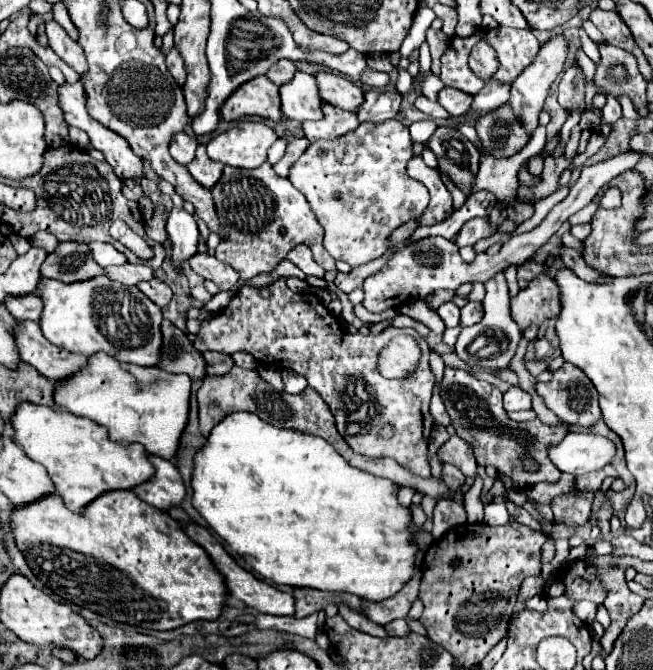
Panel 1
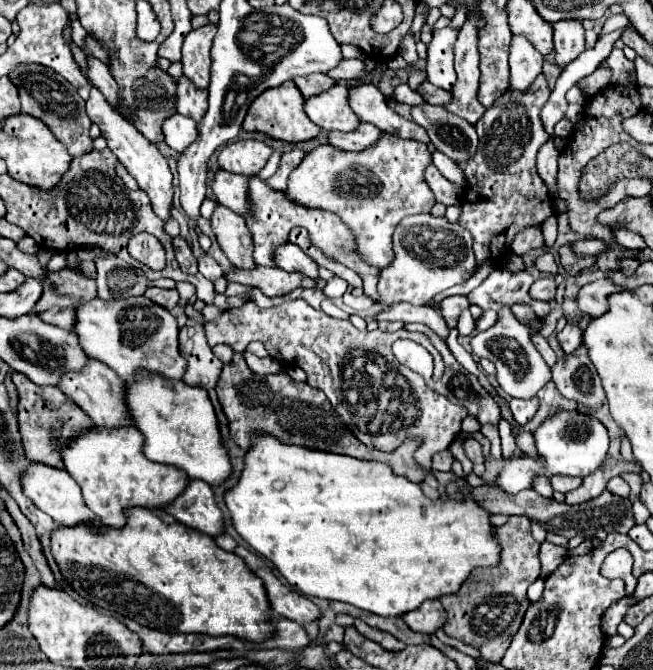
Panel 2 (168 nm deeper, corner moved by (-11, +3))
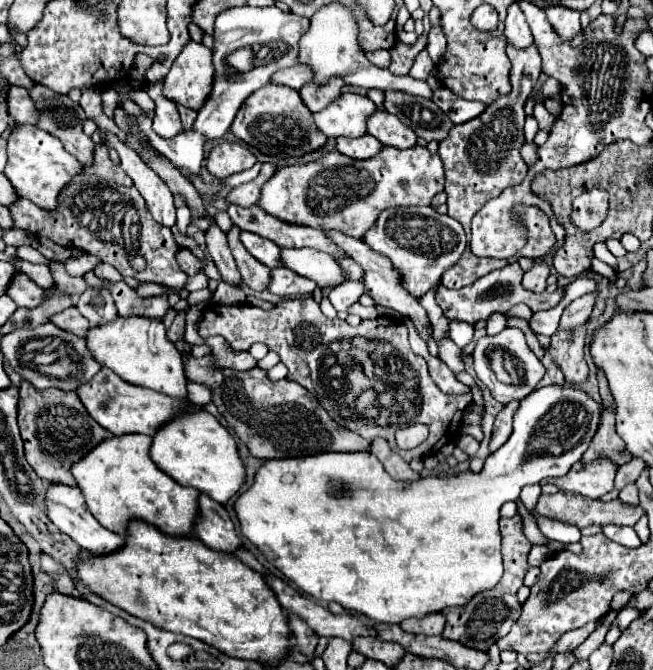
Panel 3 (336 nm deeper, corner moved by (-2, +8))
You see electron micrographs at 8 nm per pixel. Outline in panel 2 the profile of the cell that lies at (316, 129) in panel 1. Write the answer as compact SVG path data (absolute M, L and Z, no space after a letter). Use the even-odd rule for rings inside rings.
M359 123L359 127L349 133L327 131L327 143L337 149L345 149L345 151L363 151L371 143L375 143L375 139L379 139L379 135L381 135L381 131L375 125Z

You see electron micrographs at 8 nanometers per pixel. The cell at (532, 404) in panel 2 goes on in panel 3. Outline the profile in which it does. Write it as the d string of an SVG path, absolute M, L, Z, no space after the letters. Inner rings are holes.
M510 402L496 416L494 430L492 430L492 438L490 438L490 452L498 450L510 438L510 434L512 434L512 416L514 416L516 406L518 406L518 402Z

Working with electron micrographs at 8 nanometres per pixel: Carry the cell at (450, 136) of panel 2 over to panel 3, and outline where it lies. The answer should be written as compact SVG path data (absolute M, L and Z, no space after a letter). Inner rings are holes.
M386 90L384 92L384 110L398 116L400 122L408 124L420 138L424 140L438 140L446 138L450 128L454 126L432 100L414 98L406 92Z

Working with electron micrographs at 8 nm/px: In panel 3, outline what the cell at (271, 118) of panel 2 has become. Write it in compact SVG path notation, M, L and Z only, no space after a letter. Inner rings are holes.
M266 84L246 98L230 130L238 140L258 148L262 154L278 158L300 158L308 152L320 150L328 142L328 138L316 128L312 112L304 106L300 94L286 86L274 84Z

